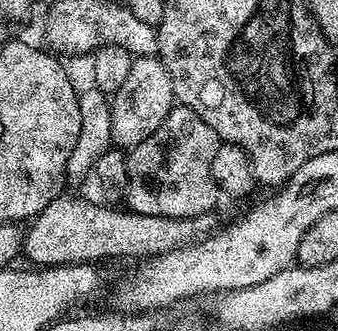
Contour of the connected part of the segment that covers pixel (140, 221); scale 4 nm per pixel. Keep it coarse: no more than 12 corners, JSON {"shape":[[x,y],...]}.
{"shape":[[55,197],[24,234],[36,267],[157,257],[215,212],[163,217]]}

